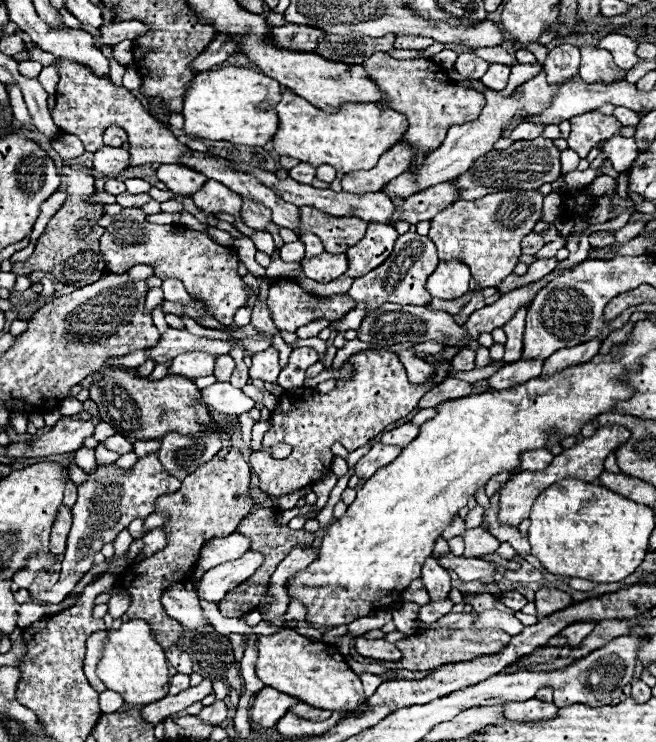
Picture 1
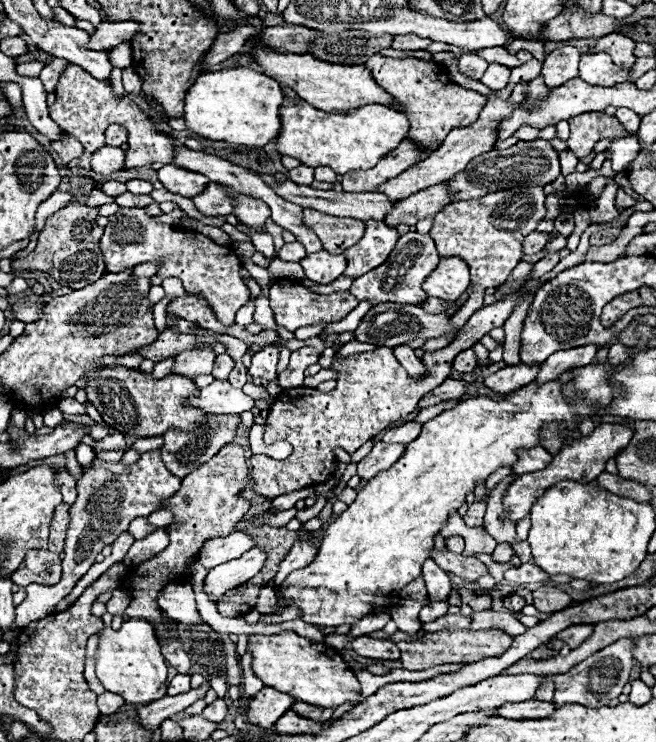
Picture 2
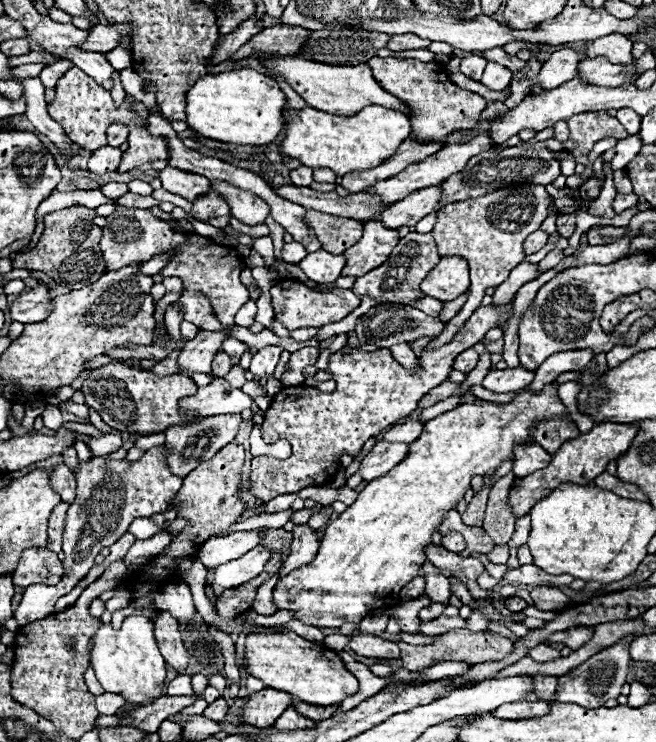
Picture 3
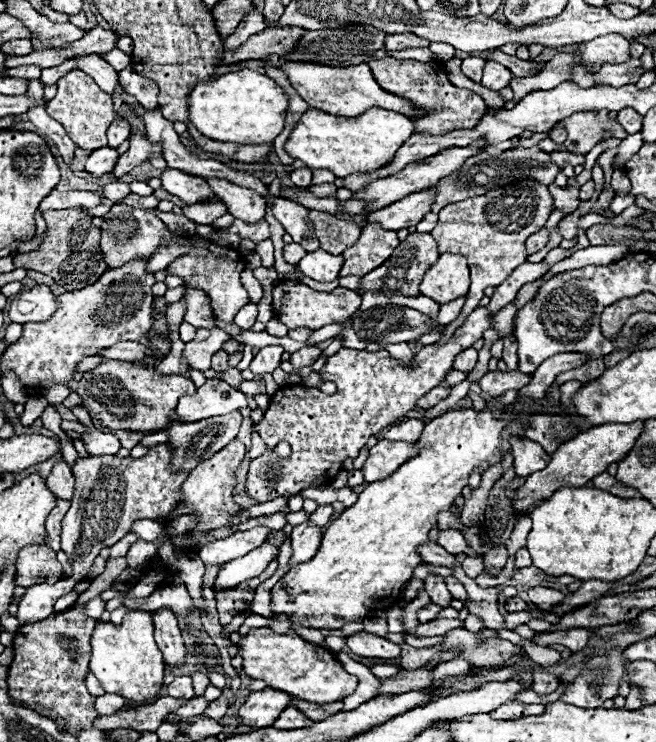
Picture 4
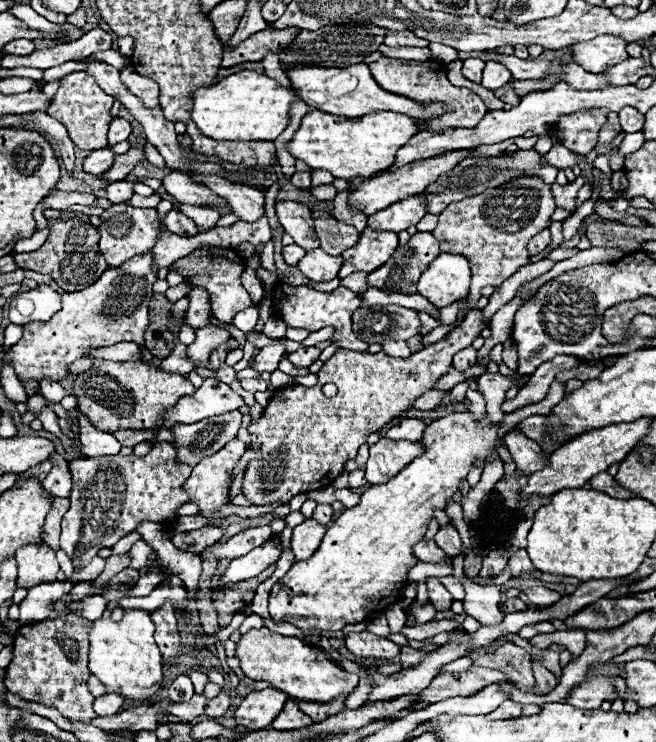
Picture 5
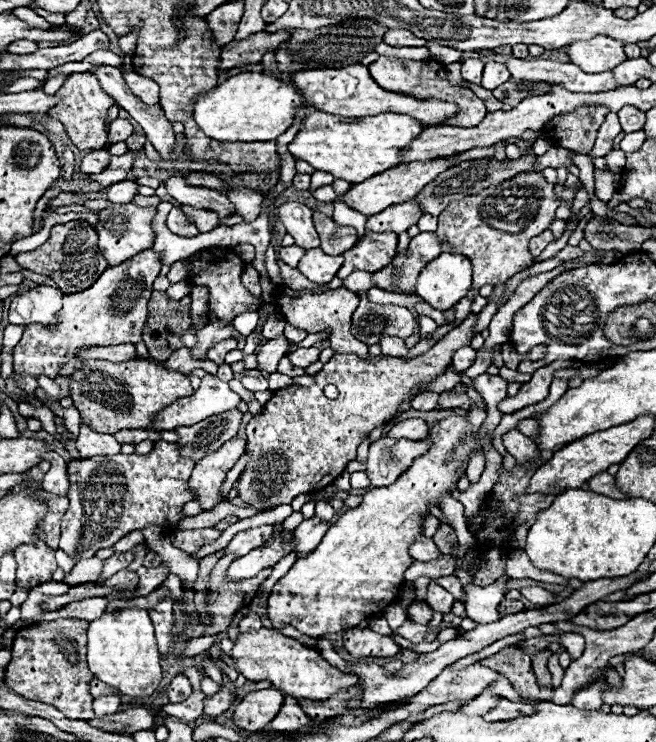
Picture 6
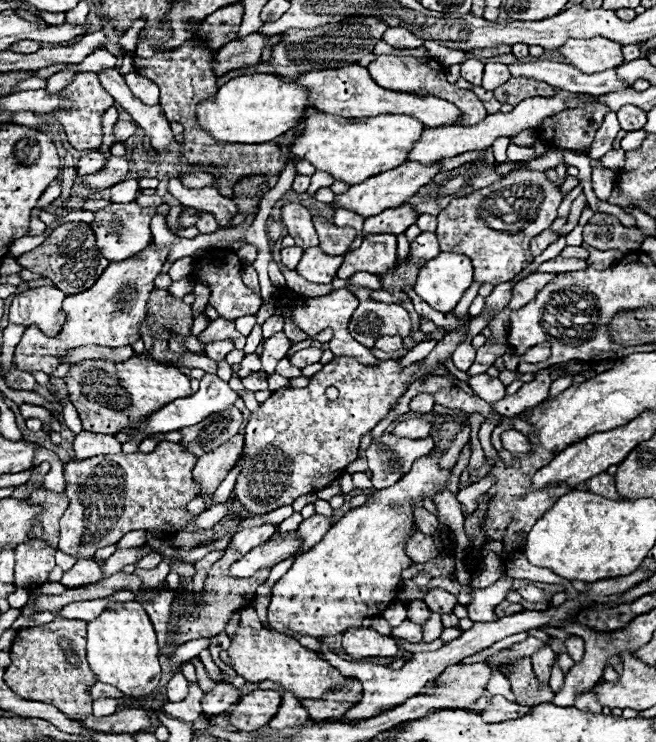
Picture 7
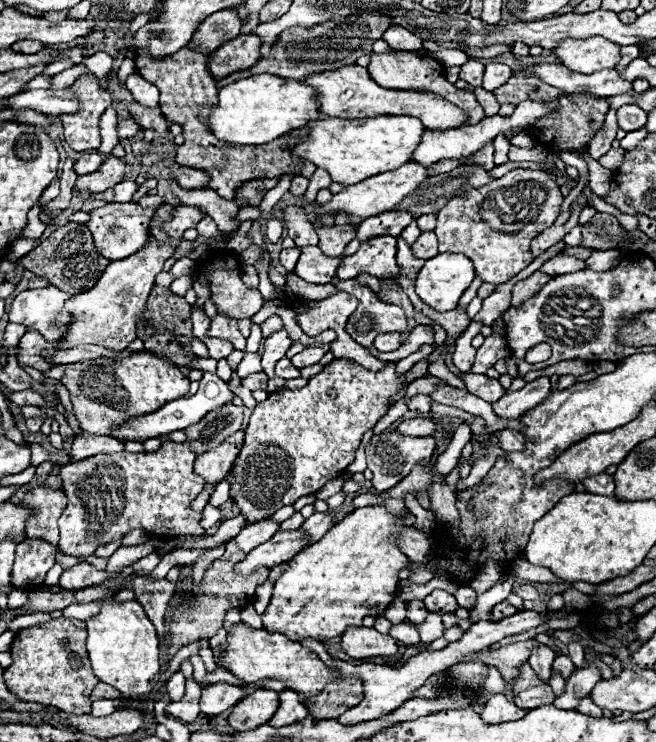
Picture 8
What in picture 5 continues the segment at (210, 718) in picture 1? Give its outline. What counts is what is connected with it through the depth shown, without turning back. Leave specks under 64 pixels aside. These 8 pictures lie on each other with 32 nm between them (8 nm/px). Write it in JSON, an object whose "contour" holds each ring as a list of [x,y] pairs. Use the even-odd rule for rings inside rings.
{"contour":[[[220,692],[216,698],[206,700],[206,710],[204,710],[204,714],[210,716],[210,718],[220,718],[220,716],[224,716],[224,712],[226,712],[228,708],[230,708],[230,694]]]}

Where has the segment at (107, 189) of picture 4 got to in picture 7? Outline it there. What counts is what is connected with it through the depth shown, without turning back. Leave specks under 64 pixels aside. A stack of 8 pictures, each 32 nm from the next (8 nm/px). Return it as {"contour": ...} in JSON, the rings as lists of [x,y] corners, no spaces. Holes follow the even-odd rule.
{"contour":[[[124,180],[112,188],[112,202],[132,202],[138,192],[136,180]]]}

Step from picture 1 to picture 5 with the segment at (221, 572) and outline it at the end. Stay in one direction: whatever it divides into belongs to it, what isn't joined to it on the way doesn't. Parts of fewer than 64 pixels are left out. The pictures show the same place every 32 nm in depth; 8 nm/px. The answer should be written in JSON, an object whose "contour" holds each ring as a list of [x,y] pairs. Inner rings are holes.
{"contour":[[[268,540],[262,546],[250,550],[246,556],[234,558],[230,562],[230,566],[226,568],[226,572],[222,576],[222,582],[224,584],[236,584],[236,582],[242,582],[242,580],[258,576],[262,570],[266,570],[268,566],[278,562],[282,550],[284,550],[282,542]]]}

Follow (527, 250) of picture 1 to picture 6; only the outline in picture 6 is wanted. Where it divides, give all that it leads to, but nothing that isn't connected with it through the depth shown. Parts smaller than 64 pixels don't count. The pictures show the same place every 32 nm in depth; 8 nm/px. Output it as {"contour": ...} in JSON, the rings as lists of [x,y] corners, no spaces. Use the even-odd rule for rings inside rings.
{"contour":[[[544,230],[544,232],[538,234],[536,238],[532,238],[532,240],[530,240],[530,252],[532,252],[532,256],[540,256],[540,252],[542,252],[550,242],[554,242],[554,234],[552,234],[550,230]]]}

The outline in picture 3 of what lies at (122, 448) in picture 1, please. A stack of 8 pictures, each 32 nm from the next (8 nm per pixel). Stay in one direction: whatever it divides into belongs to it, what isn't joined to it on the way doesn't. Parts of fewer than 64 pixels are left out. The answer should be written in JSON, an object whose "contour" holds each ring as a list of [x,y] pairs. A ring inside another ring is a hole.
{"contour":[[[116,434],[90,437],[90,440],[88,440],[88,448],[90,448],[93,456],[103,456],[122,448],[122,440]]]}

